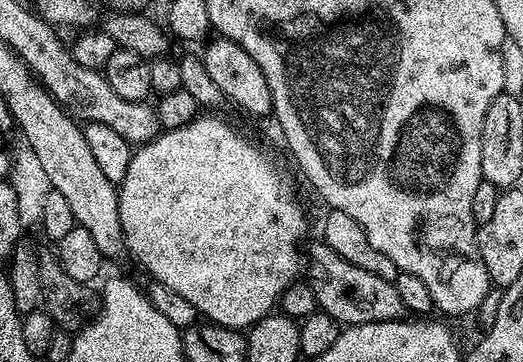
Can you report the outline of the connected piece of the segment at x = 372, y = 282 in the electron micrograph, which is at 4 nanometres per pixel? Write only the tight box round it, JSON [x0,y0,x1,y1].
[306,241,406,327]

